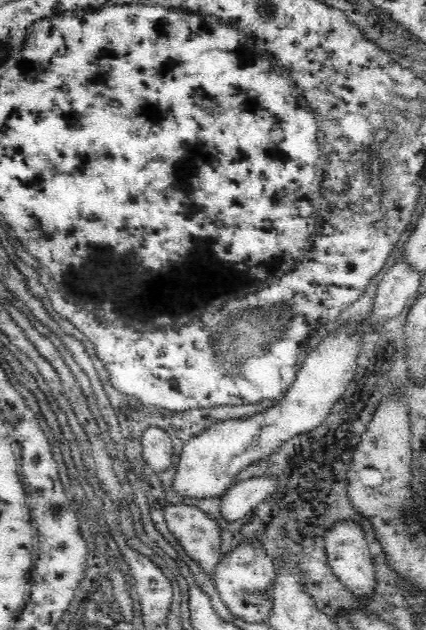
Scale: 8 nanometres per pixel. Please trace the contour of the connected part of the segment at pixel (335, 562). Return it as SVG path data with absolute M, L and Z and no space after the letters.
M341 520L333 524L325 532L324 549L330 568L346 590L357 600L367 600L375 590L375 571L373 558L369 553L369 545L367 545L362 528L350 520Z

